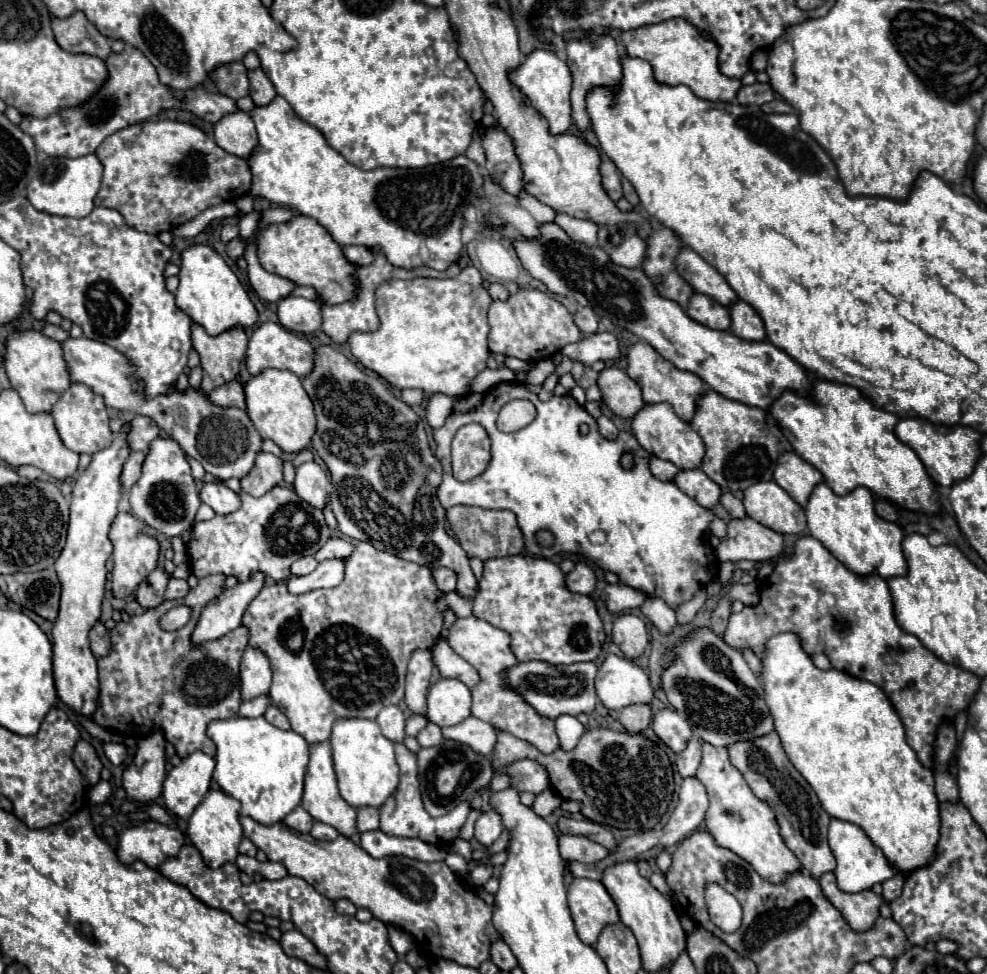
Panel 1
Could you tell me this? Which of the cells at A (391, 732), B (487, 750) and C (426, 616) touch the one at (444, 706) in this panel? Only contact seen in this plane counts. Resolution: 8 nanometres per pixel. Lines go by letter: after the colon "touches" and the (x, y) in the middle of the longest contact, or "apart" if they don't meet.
A: apart
B: touches (457, 724)
C: apart

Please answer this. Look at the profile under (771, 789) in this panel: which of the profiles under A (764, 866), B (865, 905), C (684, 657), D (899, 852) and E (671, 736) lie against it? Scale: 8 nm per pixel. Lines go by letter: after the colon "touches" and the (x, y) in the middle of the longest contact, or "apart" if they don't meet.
A: touches (768, 804)
B: touches (824, 873)
C: touches (750, 740)
D: touches (802, 775)
E: apart

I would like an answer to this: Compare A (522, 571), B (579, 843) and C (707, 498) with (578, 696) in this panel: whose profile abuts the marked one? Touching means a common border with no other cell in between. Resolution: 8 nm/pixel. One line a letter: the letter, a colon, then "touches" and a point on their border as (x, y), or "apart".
A: touches (556, 664)
B: apart
C: apart

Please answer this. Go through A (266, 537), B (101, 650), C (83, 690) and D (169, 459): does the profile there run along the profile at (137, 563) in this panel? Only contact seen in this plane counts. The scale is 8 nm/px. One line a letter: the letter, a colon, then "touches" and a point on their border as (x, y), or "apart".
A: apart
B: apart
C: touches (109, 536)
D: touches (137, 518)

